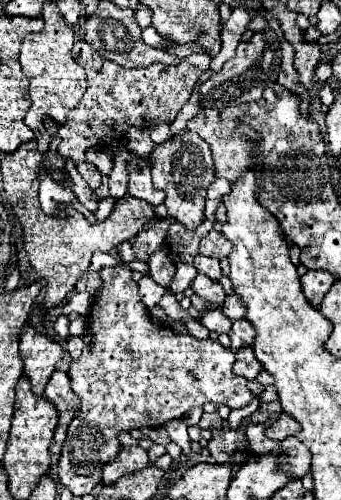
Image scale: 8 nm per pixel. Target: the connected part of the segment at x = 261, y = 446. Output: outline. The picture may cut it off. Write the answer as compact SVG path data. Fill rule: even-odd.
M249 418L245 420L245 436L255 454L267 454L267 452L277 454L277 450L279 450L279 442L273 442L265 436L265 426L253 424L253 422L249 422Z

